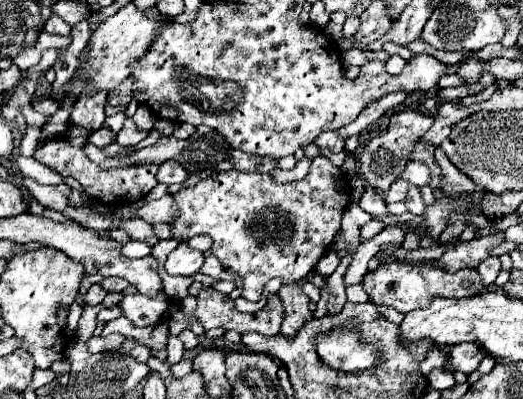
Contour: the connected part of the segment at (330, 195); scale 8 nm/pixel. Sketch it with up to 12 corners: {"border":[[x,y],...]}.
{"border":[[321,156],[303,180],[221,172],[173,196],[173,238],[259,302],[317,266],[351,200]]}

